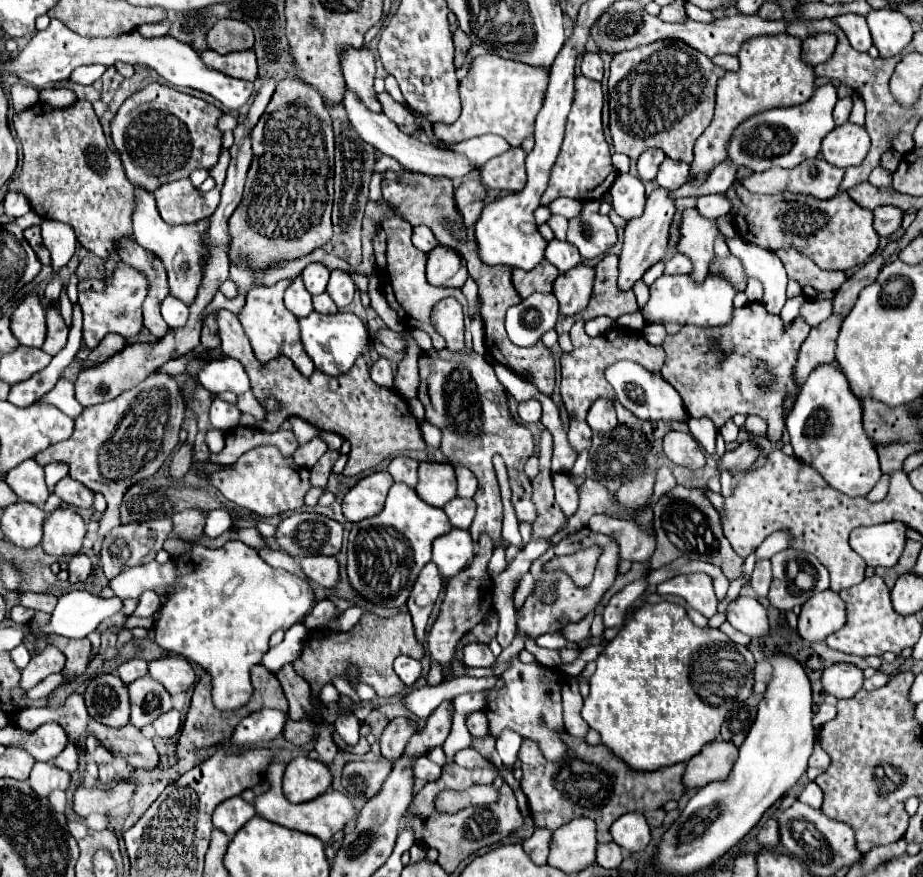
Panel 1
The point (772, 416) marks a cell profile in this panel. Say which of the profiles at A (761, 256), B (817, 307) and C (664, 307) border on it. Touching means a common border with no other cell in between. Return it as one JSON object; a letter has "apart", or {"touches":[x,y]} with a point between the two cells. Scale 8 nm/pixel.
{"A":{"touches":[767,310]},"B":{"touches":[806,320]},"C":{"touches":[711,327]}}

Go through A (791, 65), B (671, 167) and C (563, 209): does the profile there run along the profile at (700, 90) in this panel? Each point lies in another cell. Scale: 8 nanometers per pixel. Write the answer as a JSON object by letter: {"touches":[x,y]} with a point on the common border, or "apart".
{"A":{"touches":[711,120]},"B":{"touches":[677,159]},"C":"apart"}

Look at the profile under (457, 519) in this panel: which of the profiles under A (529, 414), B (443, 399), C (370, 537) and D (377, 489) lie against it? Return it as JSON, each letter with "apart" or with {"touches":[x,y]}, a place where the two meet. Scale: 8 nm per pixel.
{"A":"apart","B":{"touches":[475,512]},"C":{"touches":[447,517]},"D":"apart"}

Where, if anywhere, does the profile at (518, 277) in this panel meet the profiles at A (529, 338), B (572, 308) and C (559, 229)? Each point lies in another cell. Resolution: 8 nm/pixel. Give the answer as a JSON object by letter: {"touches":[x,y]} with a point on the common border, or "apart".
{"A":{"touches":[535,292]},"B":{"touches":[553,282]},"C":"apart"}

